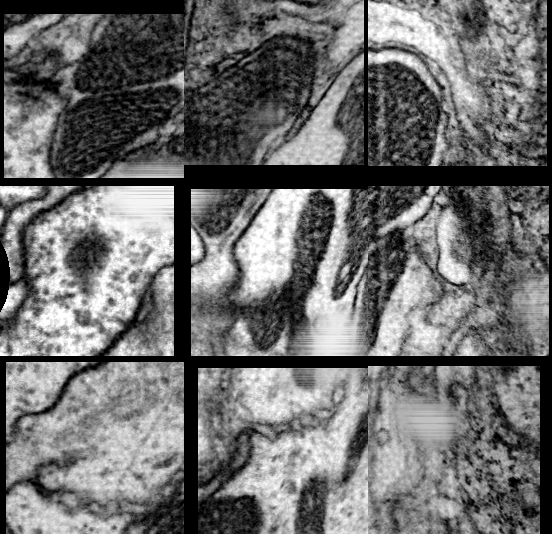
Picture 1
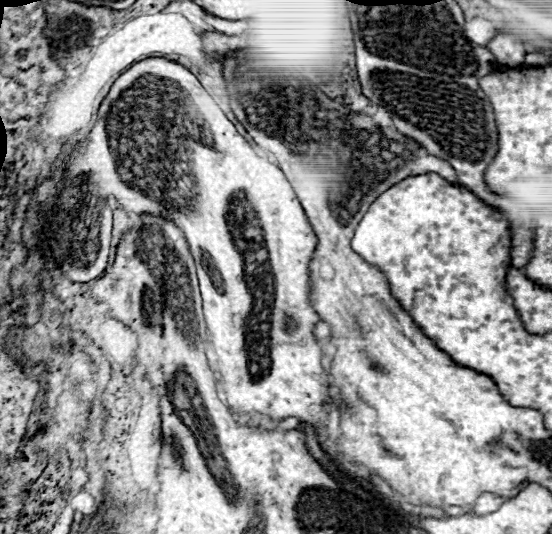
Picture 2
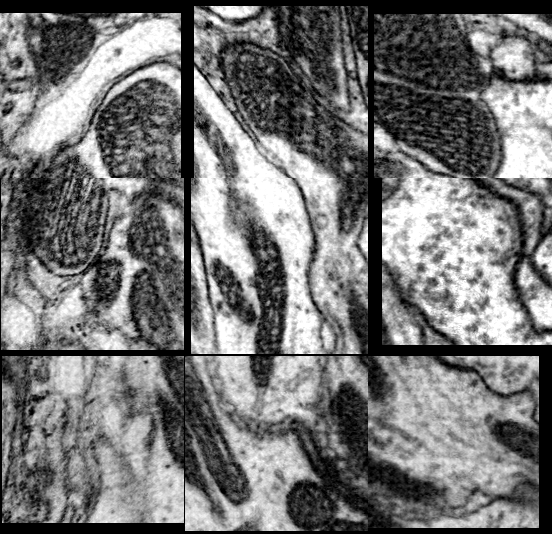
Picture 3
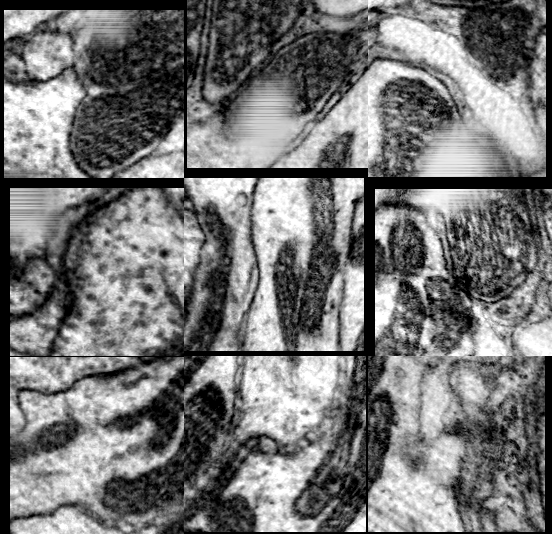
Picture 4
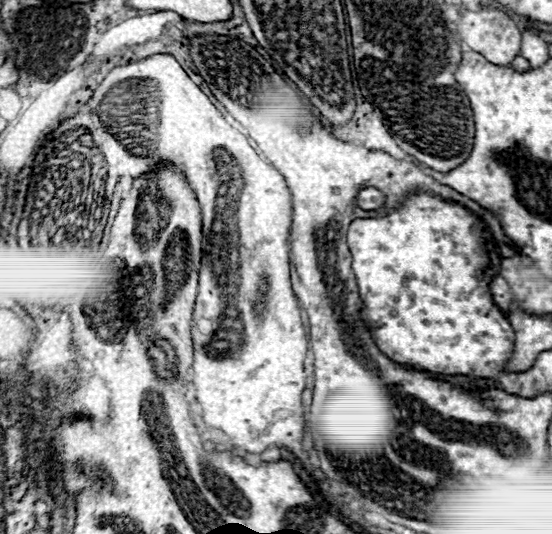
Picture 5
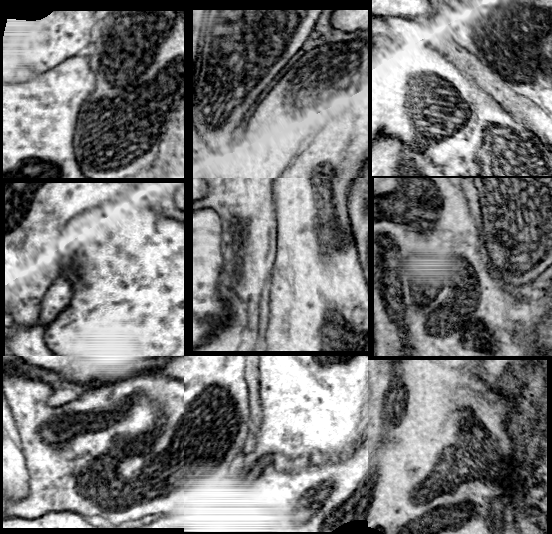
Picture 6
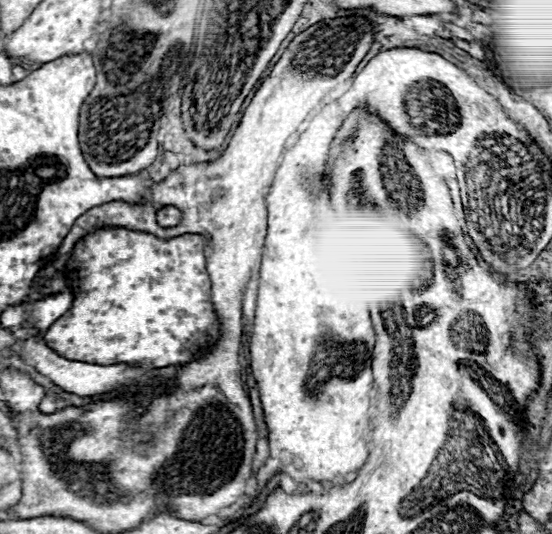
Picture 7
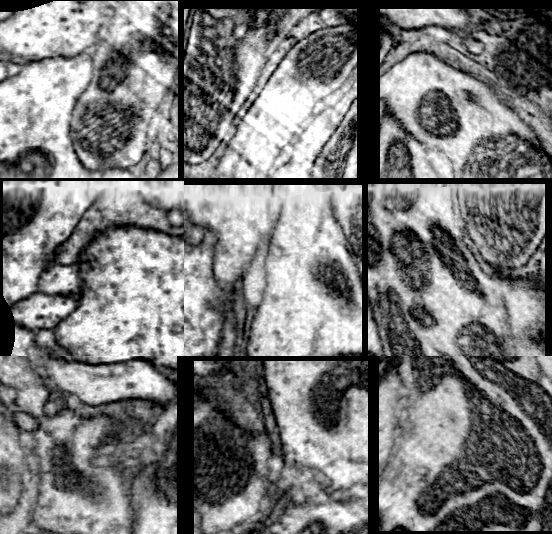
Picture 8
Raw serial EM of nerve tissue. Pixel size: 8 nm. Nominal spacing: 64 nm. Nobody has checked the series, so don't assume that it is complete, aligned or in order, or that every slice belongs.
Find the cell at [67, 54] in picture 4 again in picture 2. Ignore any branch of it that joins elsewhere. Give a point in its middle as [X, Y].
[508, 50]

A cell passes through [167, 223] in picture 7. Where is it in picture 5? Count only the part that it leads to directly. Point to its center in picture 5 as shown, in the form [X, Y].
[370, 199]

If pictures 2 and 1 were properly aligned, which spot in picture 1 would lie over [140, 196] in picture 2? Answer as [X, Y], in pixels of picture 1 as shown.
[407, 203]

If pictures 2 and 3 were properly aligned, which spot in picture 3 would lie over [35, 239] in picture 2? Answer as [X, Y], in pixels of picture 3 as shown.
[28, 229]

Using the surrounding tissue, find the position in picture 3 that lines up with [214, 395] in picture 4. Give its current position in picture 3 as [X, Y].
[341, 394]

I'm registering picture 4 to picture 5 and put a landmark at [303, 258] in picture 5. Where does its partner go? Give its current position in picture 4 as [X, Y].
[247, 255]

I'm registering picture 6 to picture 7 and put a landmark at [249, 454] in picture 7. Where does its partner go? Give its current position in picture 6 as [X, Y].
[241, 445]

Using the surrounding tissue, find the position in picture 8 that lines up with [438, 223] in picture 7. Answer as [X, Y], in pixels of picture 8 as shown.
[435, 230]

